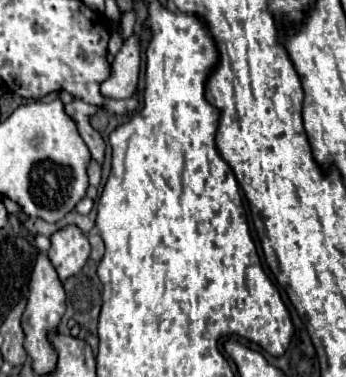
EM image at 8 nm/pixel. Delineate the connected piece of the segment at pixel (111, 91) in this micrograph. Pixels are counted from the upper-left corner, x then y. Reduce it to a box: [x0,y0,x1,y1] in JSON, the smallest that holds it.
[100,37,140,99]

